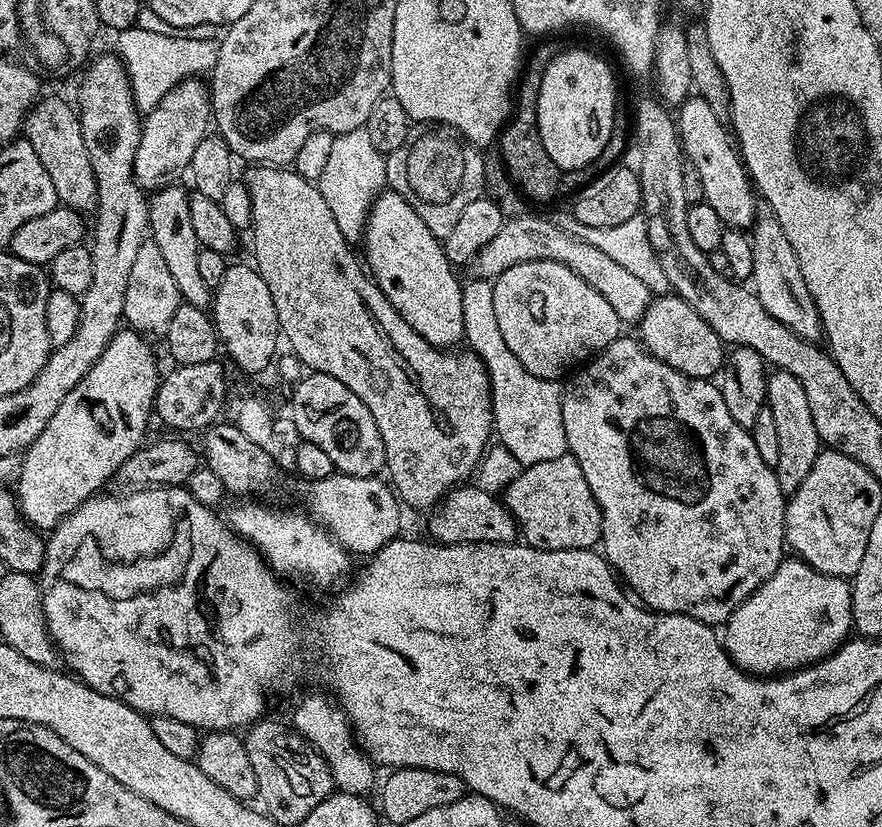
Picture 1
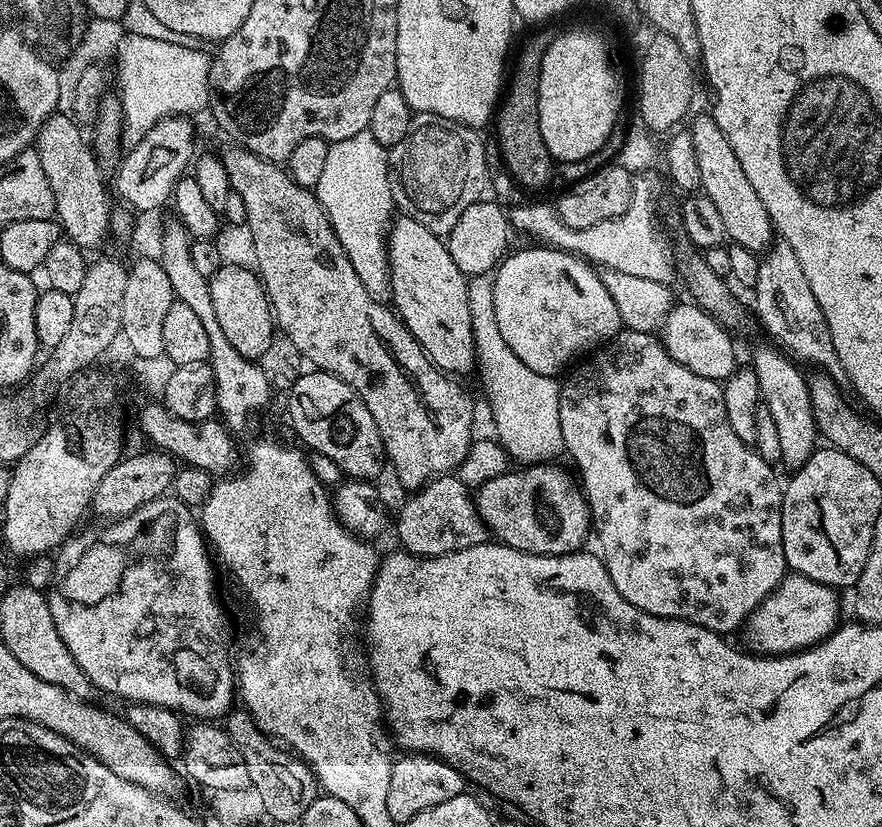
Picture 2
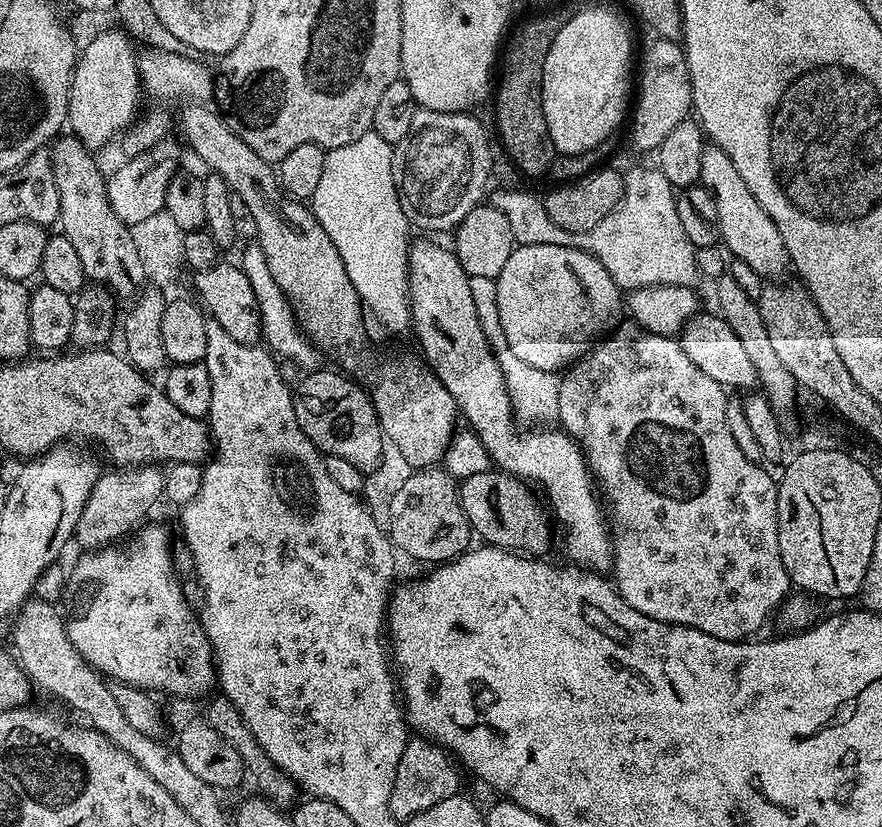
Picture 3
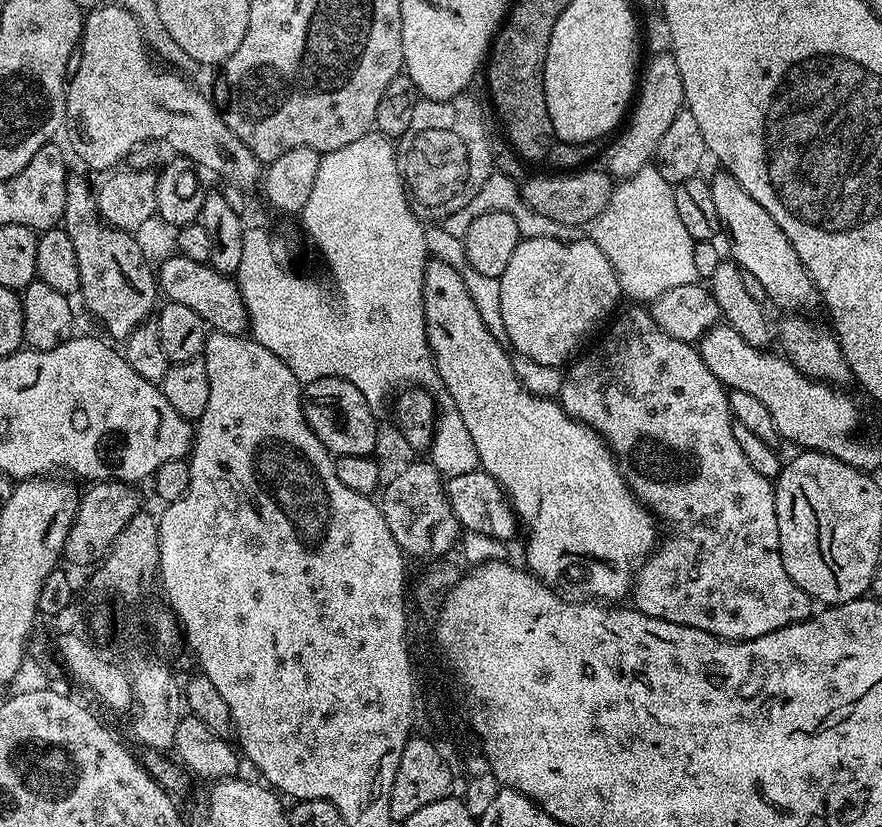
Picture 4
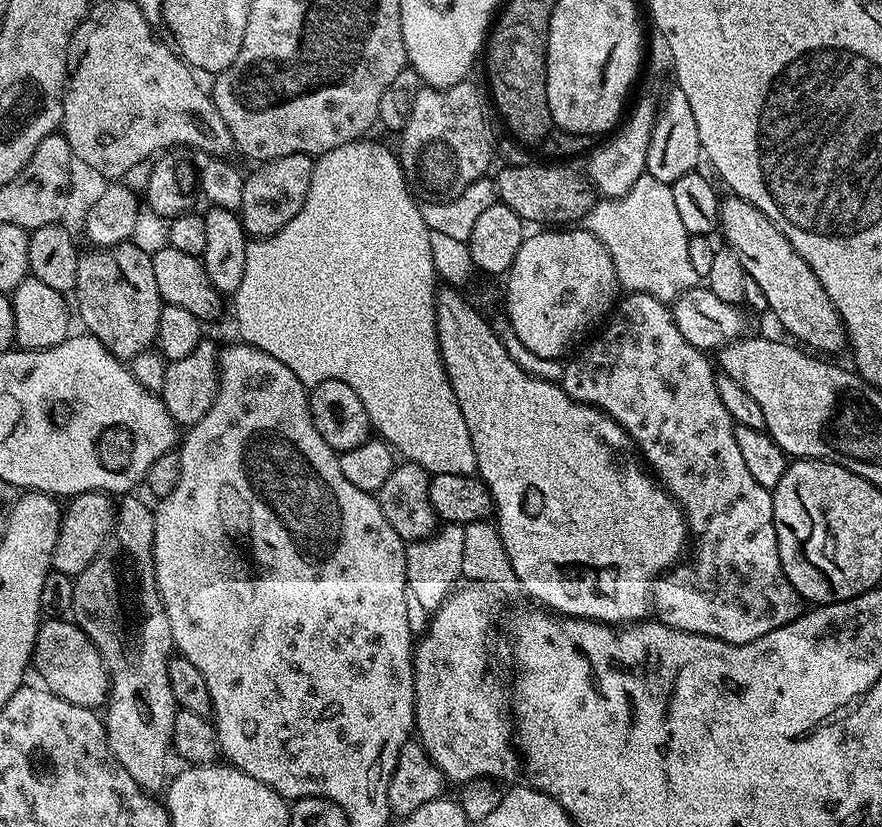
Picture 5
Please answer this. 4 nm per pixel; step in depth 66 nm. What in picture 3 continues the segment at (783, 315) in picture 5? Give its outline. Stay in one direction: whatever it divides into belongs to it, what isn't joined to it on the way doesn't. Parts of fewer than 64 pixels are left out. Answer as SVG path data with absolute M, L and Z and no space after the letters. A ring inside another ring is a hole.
M705 143L699 183L710 194L710 198L714 198L723 247L735 259L746 262L746 266L750 266L750 270L754 270L760 277L779 277L776 275L779 274L780 268L787 269L790 264L788 251L782 242L782 234L778 234L778 226L774 226L770 214L762 210L758 198L754 198L746 182L742 182L742 174L738 174L730 158L724 155L724 151L717 144Z

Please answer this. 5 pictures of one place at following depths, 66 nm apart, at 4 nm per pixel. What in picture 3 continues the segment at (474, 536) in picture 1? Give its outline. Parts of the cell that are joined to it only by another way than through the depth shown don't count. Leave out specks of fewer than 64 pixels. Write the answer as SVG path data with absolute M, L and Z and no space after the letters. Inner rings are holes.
M440 466L412 470L407 474L409 476L388 500L386 535L393 549L400 554L405 552L412 560L425 560L428 566L439 566L469 551L474 533L460 505L457 477Z

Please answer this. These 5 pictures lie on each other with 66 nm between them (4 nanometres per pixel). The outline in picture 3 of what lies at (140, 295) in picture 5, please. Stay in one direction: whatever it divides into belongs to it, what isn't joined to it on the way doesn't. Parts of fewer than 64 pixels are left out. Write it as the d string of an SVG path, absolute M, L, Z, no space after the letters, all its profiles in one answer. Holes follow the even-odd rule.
M64 135L50 148L54 183L58 186L60 203L59 231L70 238L82 262L84 275L93 285L103 286L121 301L131 301L141 291L140 283L144 284L146 280L138 247L131 237L131 227L124 224L118 214L114 214L108 201L108 182L105 173L100 173L100 168L92 157L95 155L78 137Z

